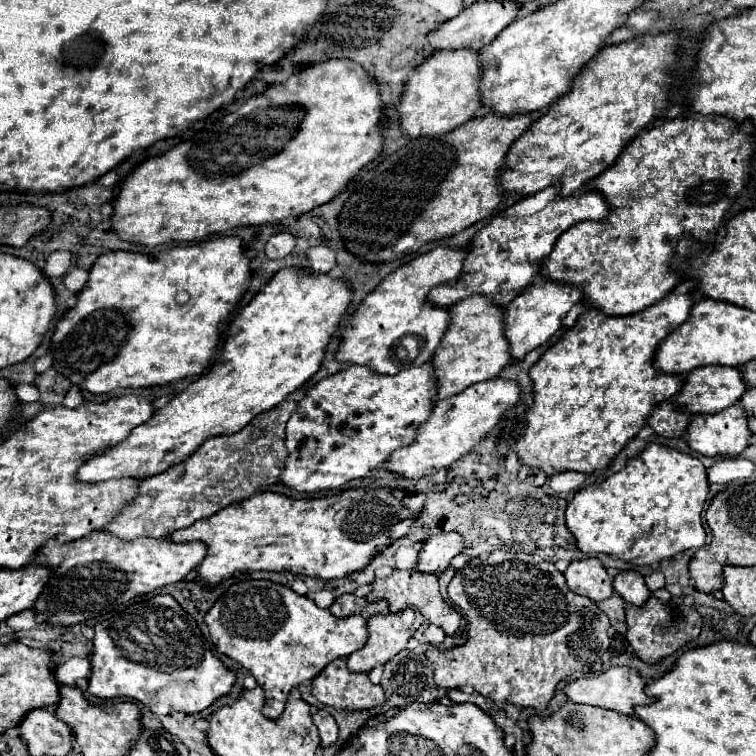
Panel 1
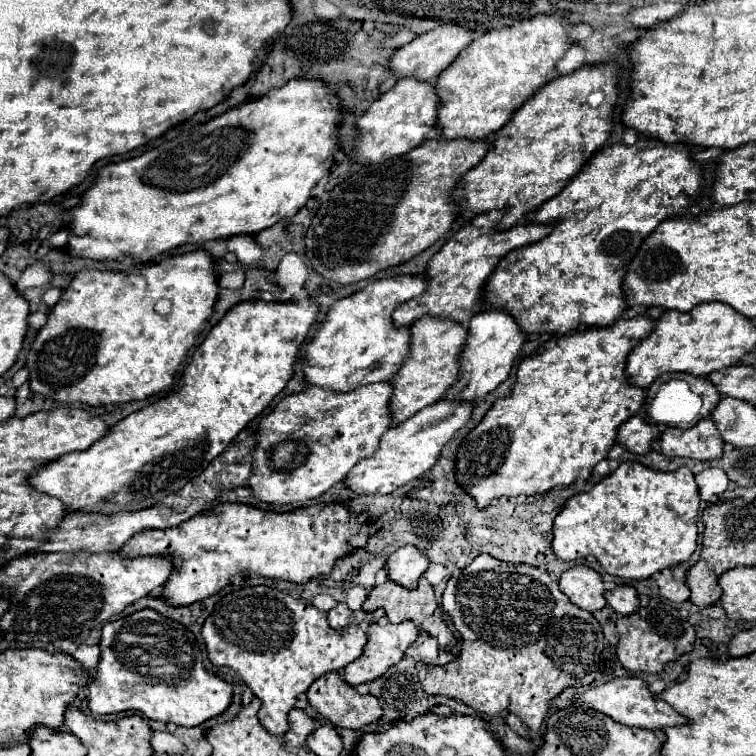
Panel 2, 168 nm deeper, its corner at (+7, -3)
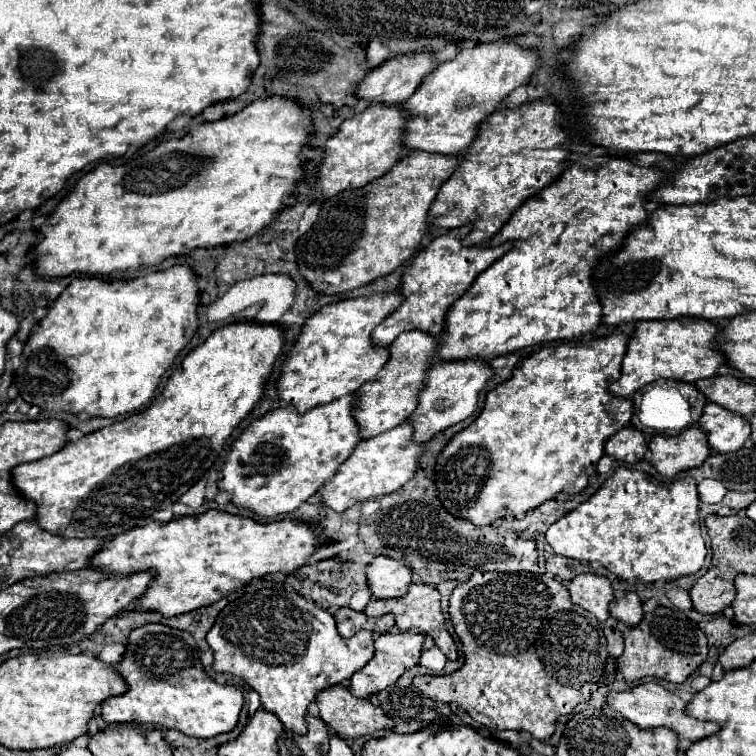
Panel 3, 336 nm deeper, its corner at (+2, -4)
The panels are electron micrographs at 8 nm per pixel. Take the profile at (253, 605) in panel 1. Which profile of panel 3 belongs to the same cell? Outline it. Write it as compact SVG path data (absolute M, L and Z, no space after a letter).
M259 590L239 596L219 612L213 628L207 634L207 642L215 654L213 670L241 676L261 696L263 708L273 712L287 730L297 734L307 732L305 714L315 696L321 690L351 678L375 654L373 634L369 630L361 630L353 638L341 638L337 634L333 616L315 602L299 596L295 590Z

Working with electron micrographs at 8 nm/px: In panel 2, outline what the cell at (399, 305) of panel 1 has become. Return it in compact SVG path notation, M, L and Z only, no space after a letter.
M424 275L386 277L368 283L364 289L330 305L326 319L306 345L304 381L334 393L346 393L368 383L388 381L400 369L410 351L410 329L396 329L392 325L392 311L400 303L418 297L424 289Z

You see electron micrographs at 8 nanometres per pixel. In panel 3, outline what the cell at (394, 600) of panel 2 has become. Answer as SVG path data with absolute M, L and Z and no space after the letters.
M419 582L419 584L411 584L409 586L409 594L403 596L403 598L373 598L367 604L365 614L371 616L371 618L379 618L383 614L393 614L395 616L395 624L399 626L399 630L429 634L435 640L435 644L441 648L441 652L449 660L457 660L457 646L455 646L451 634L447 632L445 618L443 618L443 612L441 612L441 604L439 602L441 602L441 596L439 596L437 588Z

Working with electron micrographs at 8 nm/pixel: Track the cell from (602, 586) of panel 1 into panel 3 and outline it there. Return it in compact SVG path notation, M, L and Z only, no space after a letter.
M579 574L569 582L571 602L595 614L599 620L609 616L609 602L613 600L611 582L599 574Z

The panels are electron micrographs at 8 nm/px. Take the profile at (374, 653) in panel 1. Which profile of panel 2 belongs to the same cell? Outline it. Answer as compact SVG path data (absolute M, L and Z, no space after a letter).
M404 621L400 625L372 623L368 627L368 643L364 653L344 669L344 681L358 687L360 683L370 683L376 677L382 677L404 657L404 651L416 639L418 629L412 621Z

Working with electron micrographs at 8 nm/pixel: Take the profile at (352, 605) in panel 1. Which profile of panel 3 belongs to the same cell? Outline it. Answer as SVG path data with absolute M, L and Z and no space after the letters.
M339 608L335 612L335 622L337 622L337 630L343 638L351 638L363 628L373 630L373 618L365 616L363 612L355 612L351 608Z

